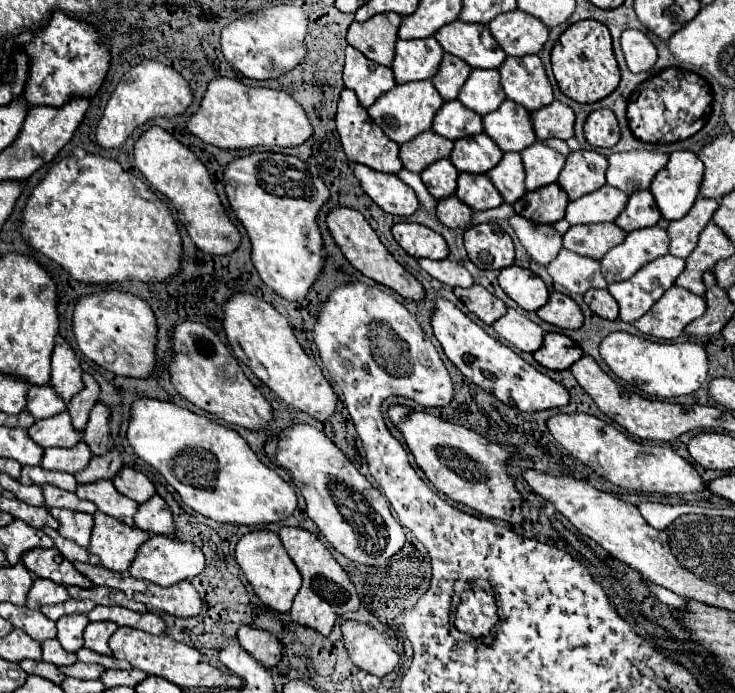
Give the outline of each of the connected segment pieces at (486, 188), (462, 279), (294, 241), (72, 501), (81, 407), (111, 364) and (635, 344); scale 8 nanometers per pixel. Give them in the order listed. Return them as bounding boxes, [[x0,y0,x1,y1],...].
[[455,174,503,210],[417,258,473,288],[223,152,329,300],[41,486,95,514],[67,374,99,432],[73,290,155,378],[599,332,707,398]]

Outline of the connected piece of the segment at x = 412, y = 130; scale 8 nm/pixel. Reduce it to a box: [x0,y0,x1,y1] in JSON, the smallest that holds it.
[367,80,443,144]

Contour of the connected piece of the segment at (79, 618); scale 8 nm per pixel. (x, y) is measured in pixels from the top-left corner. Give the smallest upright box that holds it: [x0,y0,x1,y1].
[57,614,89,652]

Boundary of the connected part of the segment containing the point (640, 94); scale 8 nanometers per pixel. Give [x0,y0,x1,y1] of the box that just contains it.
[627,68,711,144]

